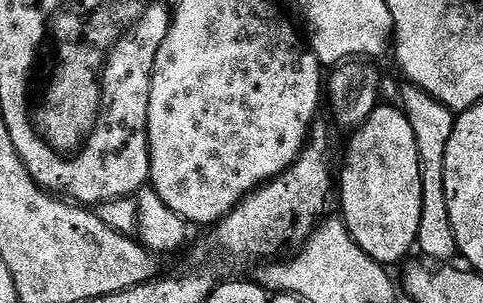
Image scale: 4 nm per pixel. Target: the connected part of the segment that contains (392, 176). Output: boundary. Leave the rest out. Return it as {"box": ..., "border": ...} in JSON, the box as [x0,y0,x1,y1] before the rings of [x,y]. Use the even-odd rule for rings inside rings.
{"box":[338,104,422,267],"border":[[[381,104],[353,133],[352,150],[344,161],[344,170],[338,173],[338,201],[340,197],[344,204],[342,220],[356,246],[378,264],[392,267],[417,244],[422,219],[422,179],[414,127],[399,108]]]}

